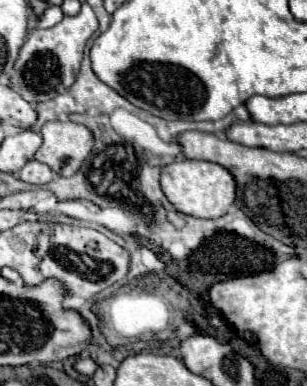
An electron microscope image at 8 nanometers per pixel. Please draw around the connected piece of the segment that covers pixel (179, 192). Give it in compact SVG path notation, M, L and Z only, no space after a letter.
M185 159L185 161L173 161L161 169L161 187L171 205L191 217L199 219L217 219L227 213L227 207L235 203L235 179L225 171L225 167L209 161L195 161L195 159Z

